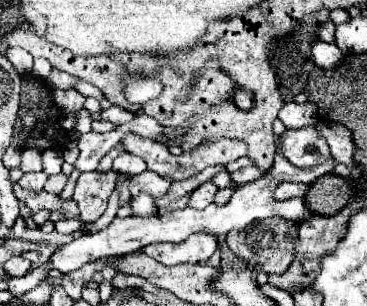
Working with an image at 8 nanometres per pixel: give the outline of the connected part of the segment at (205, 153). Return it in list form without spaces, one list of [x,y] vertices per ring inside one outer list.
[[[126,135],[122,141],[124,141],[128,153],[142,157],[150,171],[154,171],[154,173],[158,173],[162,177],[170,177],[172,183],[174,181],[182,181],[182,179],[192,177],[192,175],[198,175],[206,167],[232,163],[232,161],[236,161],[240,157],[246,157],[246,153],[248,153],[248,145],[244,141],[240,141],[240,139],[218,139],[218,141],[212,141],[212,143],[202,143],[198,149],[184,151],[182,155],[172,155],[166,145],[162,145],[162,143],[154,141],[154,139],[140,137],[140,135]]]

